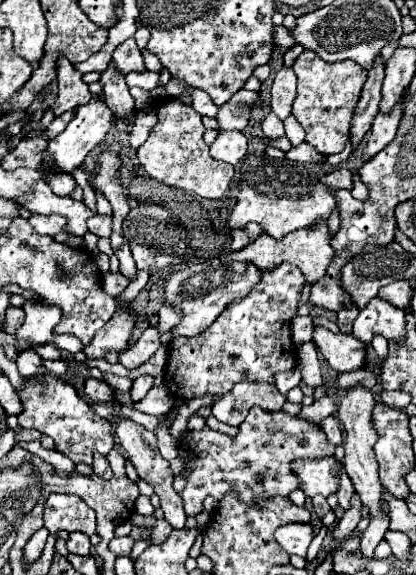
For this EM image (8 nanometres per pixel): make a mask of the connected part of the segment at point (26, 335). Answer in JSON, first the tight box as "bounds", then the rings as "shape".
{"bounds":[16,302,62,352],"shape":[[[26,302],[24,304],[26,320],[16,330],[16,350],[22,352],[30,348],[30,344],[48,344],[52,342],[52,328],[58,324],[62,312],[58,308],[42,306],[40,302]]]}

